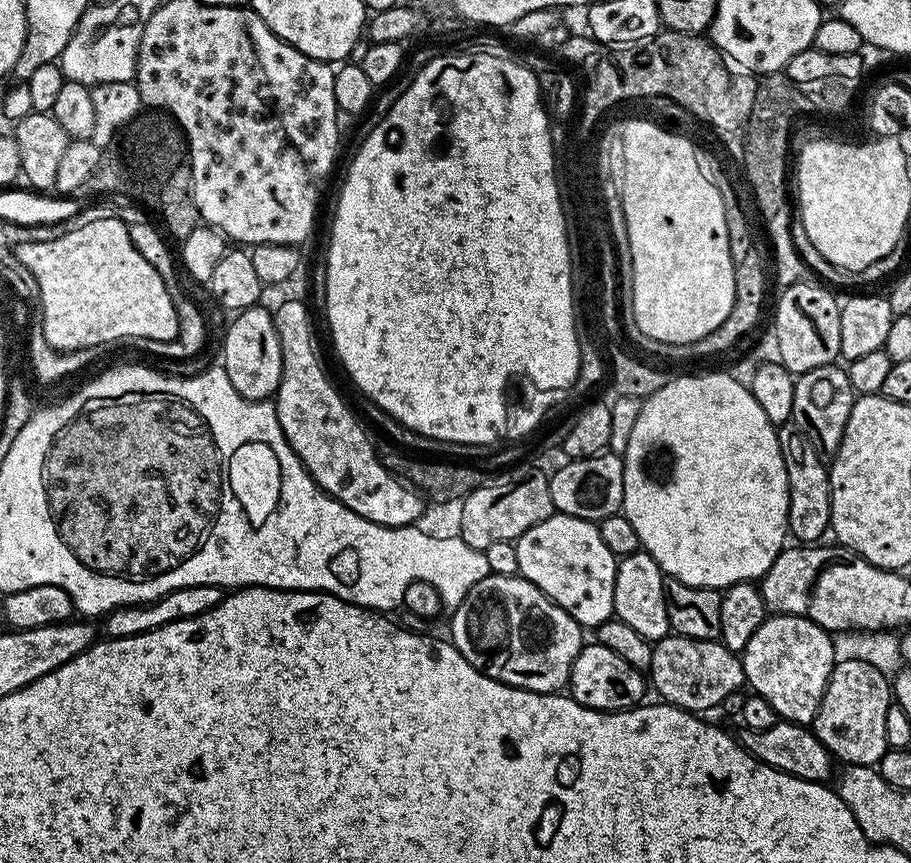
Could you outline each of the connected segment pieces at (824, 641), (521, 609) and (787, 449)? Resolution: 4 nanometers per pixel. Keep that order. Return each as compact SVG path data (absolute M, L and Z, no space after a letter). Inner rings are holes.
M769 615L755 630L742 653L747 687L755 695L766 698L780 720L811 725L820 708L832 668L838 662L832 640L829 633L804 616Z
M488 575L478 582L466 594L466 598L451 613L452 636L450 642L479 672L485 672L490 678L508 684L512 688L525 688L531 692L559 693L560 688L572 678L574 662L580 659L580 649L586 643L585 633L579 622L570 618L566 610L562 610L538 586L534 586L523 576Z
M794 423L779 425L778 435L780 437L780 449L782 458L786 462L786 478L788 479L788 531L793 537L797 536L797 541L805 545L812 546L820 540L829 531L832 523L832 503L830 502L830 486L828 485L828 468L815 446L809 442L798 430Z

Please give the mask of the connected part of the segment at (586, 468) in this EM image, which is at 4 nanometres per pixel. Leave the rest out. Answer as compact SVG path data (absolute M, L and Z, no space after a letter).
M611 450L585 460L568 460L549 475L550 498L561 516L599 522L615 516L624 507L624 457Z

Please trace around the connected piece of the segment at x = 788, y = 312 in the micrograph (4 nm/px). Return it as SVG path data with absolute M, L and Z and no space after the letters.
M789 284L783 289L780 301L776 304L776 348L780 351L779 363L787 372L799 374L806 370L814 370L818 366L837 363L842 342L842 326L840 325L841 301L835 300L833 293L822 286L813 284Z

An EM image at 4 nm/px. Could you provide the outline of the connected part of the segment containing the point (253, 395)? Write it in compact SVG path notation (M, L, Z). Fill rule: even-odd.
M264 306L245 308L231 317L232 325L224 332L224 361L222 367L230 378L230 386L244 400L271 401L282 378L282 346L278 342L272 312Z

